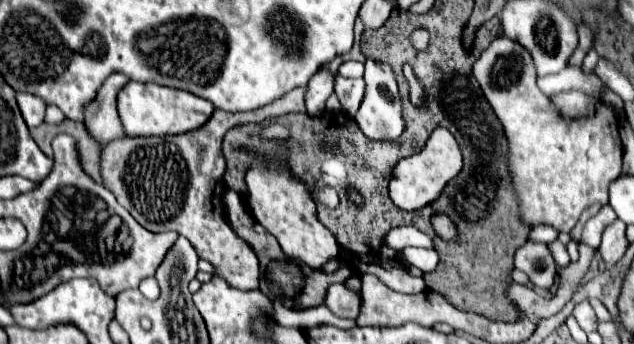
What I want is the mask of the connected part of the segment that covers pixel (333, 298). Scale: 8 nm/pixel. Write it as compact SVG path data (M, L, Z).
M332 284L328 288L326 306L340 318L356 320L362 306L362 294L350 290L346 284Z

